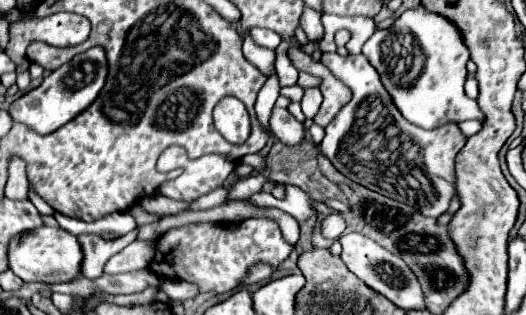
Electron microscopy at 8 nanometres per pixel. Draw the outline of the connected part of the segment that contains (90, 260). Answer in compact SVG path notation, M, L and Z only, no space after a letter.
M135 230L121 236L119 240L107 242L97 234L83 234L79 236L79 244L83 248L83 264L81 264L81 274L89 280L97 280L103 274L103 266L105 262L117 254L119 250L123 250L127 244L131 244L135 240Z

